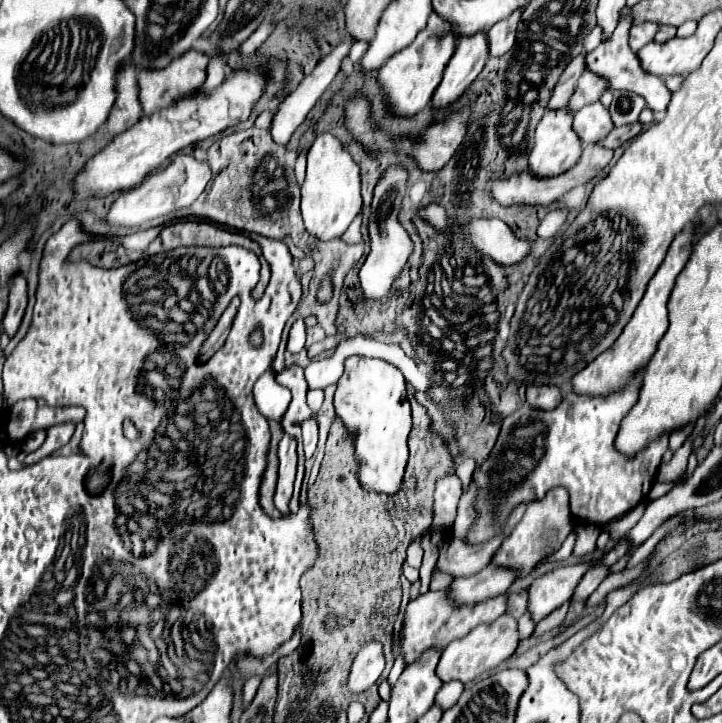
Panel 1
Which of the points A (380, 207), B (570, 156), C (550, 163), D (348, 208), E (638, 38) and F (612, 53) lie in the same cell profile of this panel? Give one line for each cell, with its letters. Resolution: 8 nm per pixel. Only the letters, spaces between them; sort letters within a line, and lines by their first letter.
A
B C
D
E
F

